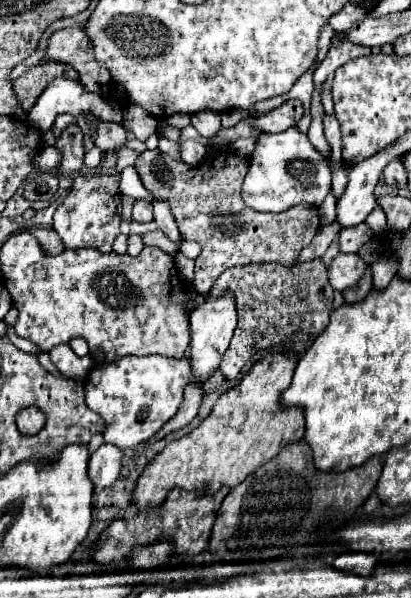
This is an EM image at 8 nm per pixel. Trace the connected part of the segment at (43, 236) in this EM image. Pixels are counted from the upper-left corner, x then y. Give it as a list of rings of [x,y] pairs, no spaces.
[[[31,228],[31,234],[35,234],[41,242],[41,246],[45,248],[47,254],[61,254],[65,250],[59,234],[53,228]]]

